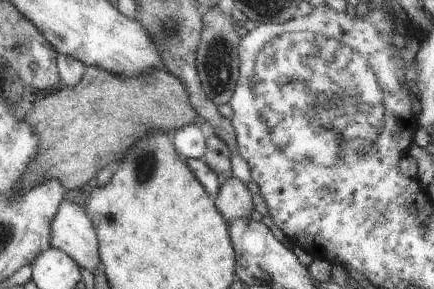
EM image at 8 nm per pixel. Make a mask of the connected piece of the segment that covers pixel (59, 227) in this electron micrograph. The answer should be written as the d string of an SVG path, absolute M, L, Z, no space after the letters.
M69 200L60 201L50 224L49 246L62 250L80 268L88 272L96 270L96 236L84 206Z

